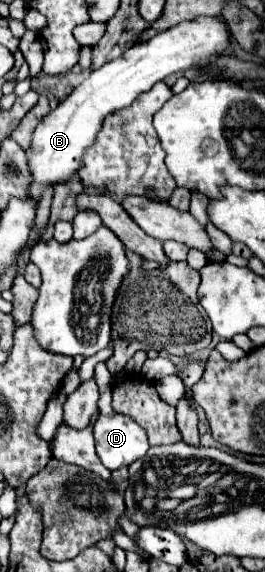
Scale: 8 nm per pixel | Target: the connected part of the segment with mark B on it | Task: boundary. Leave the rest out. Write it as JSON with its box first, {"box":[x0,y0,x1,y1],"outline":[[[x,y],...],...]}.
{"box":[26,16,230,198],"outline":[[[200,16],[192,22],[180,22],[178,26],[158,32],[148,42],[140,42],[126,50],[120,58],[104,64],[100,70],[94,70],[74,92],[58,104],[34,130],[32,148],[26,152],[28,164],[34,176],[30,192],[34,198],[40,198],[46,184],[56,184],[68,180],[80,168],[82,154],[88,146],[94,144],[98,130],[102,128],[104,116],[132,104],[138,94],[152,88],[152,84],[164,80],[166,76],[188,70],[198,62],[208,62],[218,56],[228,46],[230,34],[228,26],[220,18]]]}

